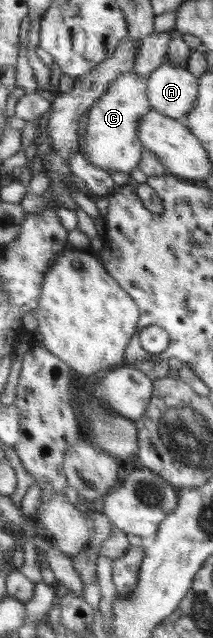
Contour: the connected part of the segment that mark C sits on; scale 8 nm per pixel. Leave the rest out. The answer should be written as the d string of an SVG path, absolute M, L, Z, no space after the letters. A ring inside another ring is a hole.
M132 71L118 77L98 99L88 112L88 127L84 137L84 151L82 155L95 166L103 170L118 170L130 175L142 159L144 147L140 138L136 137L138 122L150 112L152 108L146 97L147 79L138 77Z

